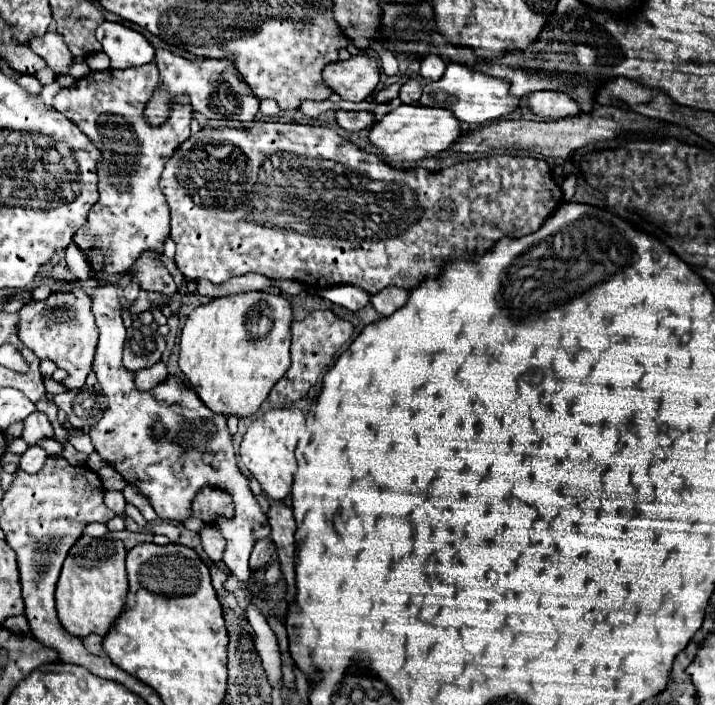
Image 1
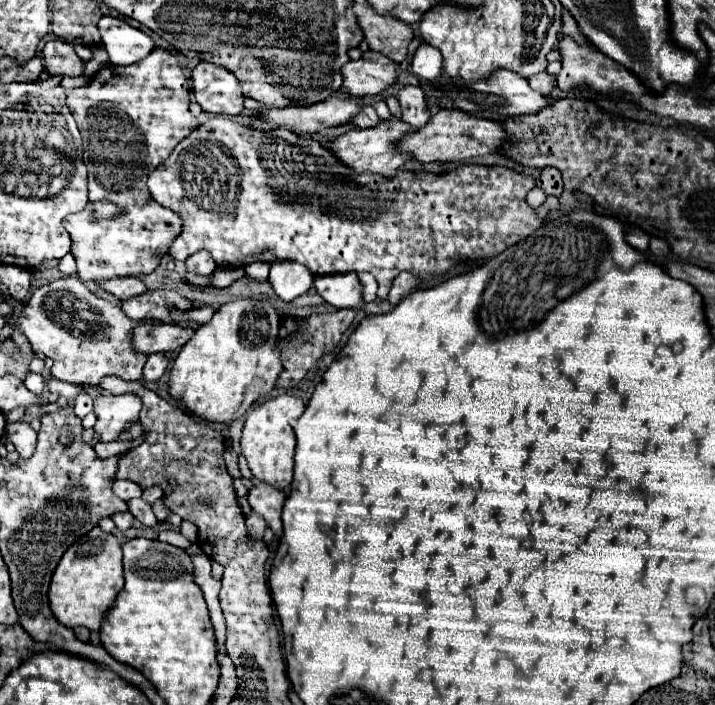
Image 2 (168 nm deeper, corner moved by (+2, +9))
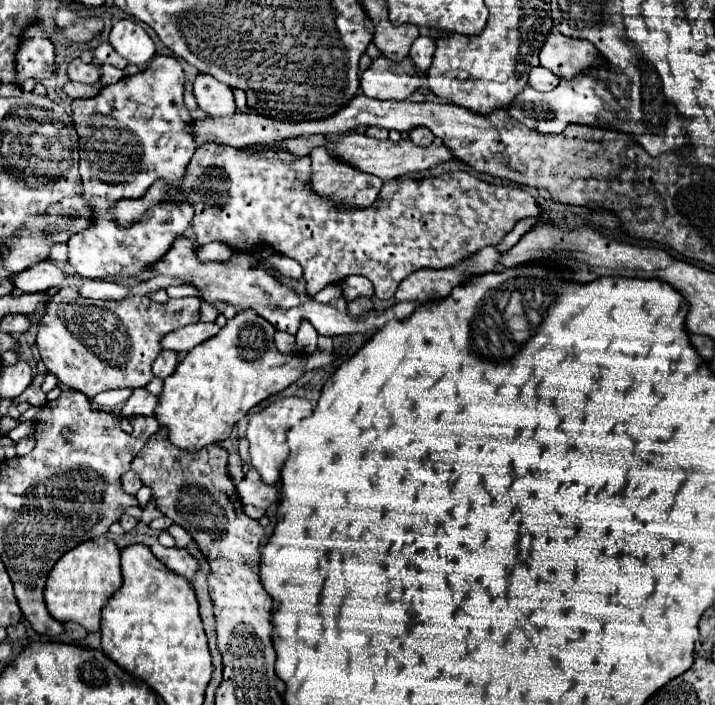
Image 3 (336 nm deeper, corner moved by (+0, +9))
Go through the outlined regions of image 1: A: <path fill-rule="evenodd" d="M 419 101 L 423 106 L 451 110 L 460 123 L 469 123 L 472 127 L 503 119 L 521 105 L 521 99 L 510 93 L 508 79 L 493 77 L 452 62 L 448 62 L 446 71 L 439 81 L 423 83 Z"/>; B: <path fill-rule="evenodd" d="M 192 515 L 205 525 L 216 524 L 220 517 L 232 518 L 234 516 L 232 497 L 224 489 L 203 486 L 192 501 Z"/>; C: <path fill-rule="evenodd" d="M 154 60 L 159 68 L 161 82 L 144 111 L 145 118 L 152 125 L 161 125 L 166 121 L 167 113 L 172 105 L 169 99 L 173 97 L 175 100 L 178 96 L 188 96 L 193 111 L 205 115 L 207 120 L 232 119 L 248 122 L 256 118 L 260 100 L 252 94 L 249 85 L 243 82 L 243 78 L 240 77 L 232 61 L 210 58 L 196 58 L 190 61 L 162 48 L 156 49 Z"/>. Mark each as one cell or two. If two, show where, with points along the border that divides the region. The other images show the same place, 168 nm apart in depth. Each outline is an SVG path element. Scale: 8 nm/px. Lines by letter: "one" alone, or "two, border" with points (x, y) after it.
A: one
B: one
C: one

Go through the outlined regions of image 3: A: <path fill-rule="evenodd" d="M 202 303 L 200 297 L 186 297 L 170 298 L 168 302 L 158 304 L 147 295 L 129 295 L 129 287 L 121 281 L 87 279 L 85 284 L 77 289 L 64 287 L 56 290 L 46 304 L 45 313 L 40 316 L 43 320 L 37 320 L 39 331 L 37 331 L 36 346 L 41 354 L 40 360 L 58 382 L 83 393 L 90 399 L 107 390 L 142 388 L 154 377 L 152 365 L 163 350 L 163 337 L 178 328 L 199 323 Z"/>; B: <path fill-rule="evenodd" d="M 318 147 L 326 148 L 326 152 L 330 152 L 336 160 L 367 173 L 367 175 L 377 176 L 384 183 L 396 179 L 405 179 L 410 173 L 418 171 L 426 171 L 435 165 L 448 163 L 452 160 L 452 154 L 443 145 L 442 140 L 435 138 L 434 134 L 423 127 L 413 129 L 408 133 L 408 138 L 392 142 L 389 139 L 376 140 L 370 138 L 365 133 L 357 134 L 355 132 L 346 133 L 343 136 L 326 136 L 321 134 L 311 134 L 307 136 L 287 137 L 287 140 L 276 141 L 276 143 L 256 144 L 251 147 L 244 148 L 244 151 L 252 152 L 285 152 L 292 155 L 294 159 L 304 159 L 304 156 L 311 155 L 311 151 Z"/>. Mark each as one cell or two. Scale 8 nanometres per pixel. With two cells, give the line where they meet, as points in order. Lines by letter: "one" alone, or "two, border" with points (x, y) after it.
A: two, border (76, 289), (82, 297), (98, 299), (118, 300), (128, 295)
B: two, border (407, 138), (422, 146), (429, 145), (436, 139)

